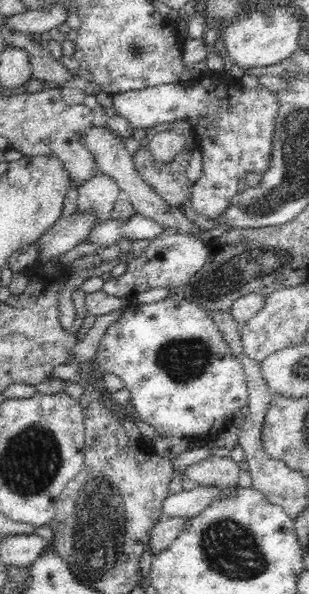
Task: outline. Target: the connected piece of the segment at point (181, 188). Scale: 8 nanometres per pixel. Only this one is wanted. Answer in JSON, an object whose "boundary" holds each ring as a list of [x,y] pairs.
{"boundary":[[[140,147],[133,155],[138,174],[161,196],[166,204],[179,207],[191,194],[193,183],[186,175],[191,151],[184,147],[167,163],[154,161],[147,147]]]}

